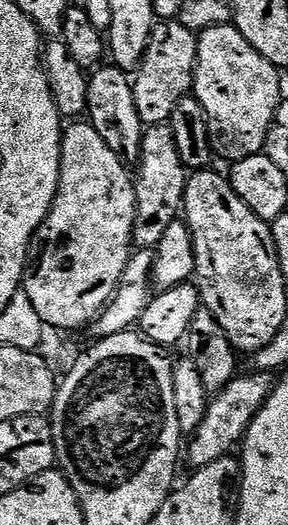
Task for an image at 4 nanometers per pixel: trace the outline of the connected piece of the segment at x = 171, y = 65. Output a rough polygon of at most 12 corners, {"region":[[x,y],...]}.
{"region":[[158,30],[132,80],[146,125],[172,120],[194,90],[197,40]]}

